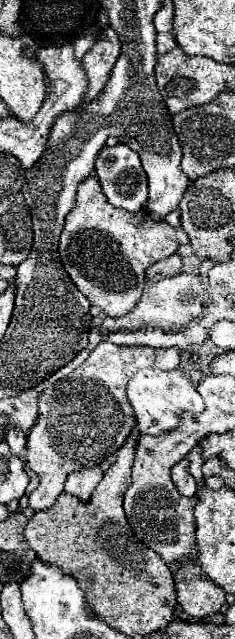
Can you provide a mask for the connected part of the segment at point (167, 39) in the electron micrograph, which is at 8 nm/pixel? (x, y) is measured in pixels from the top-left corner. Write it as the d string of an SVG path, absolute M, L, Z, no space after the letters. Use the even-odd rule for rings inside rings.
M158 33L156 37L156 45L158 52L167 53L176 46L176 42L174 42L174 36L172 33Z

